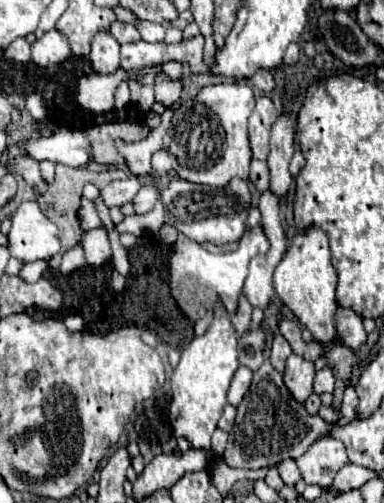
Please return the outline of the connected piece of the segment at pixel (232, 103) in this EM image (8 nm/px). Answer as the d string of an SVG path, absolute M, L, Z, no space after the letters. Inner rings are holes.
M220 83L204 87L194 99L174 107L172 125L164 137L172 169L190 183L226 187L232 179L250 179L250 141L248 117L254 107L254 93L246 83Z

